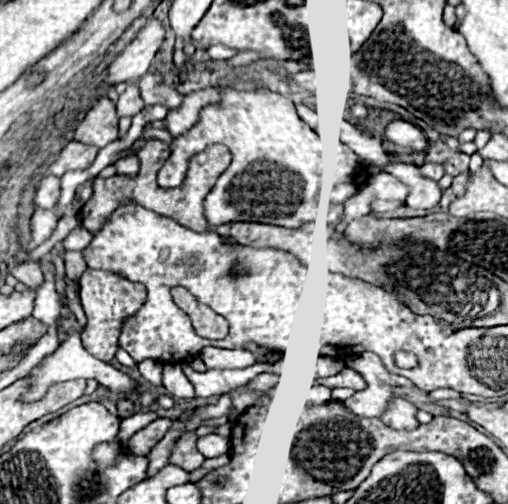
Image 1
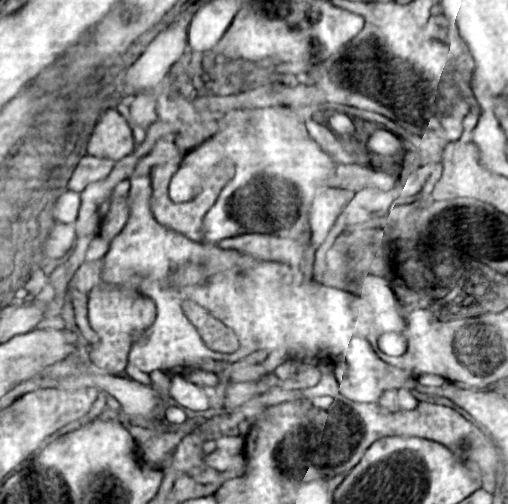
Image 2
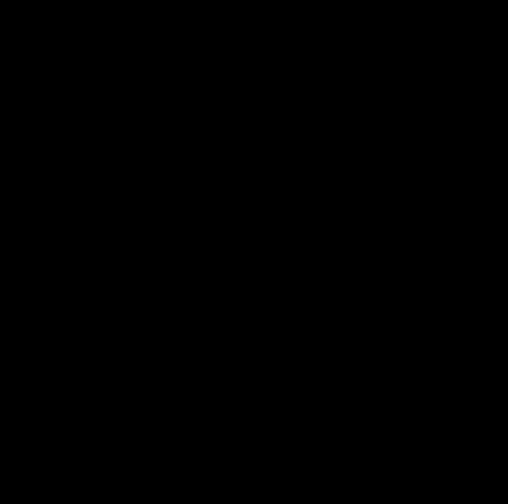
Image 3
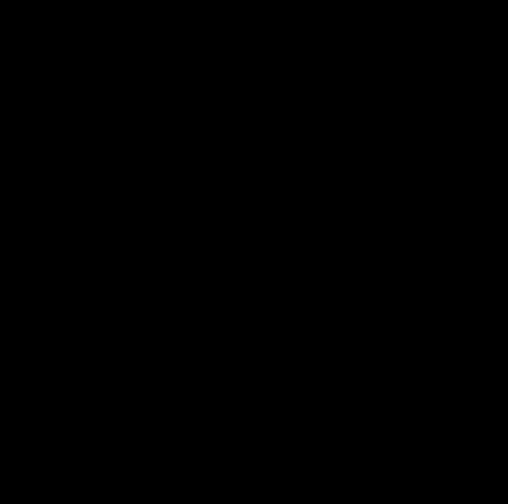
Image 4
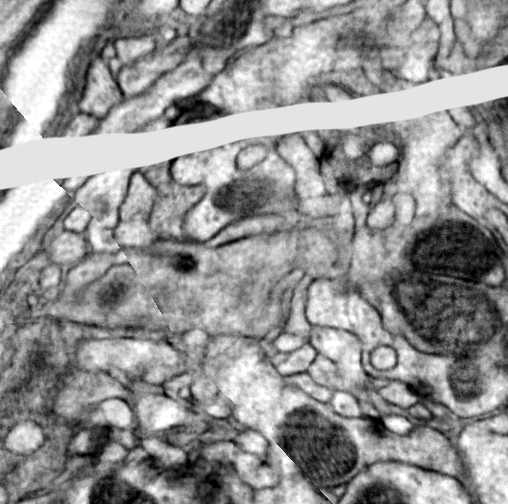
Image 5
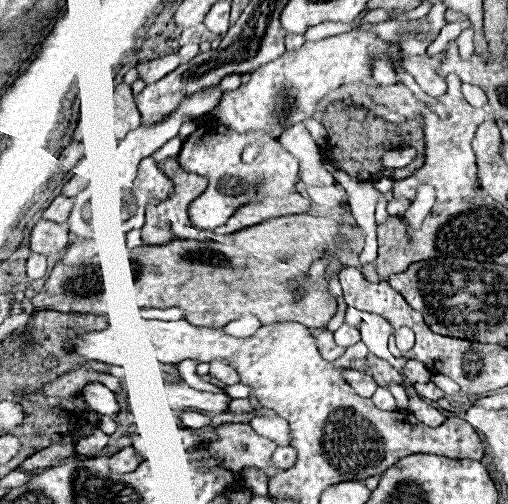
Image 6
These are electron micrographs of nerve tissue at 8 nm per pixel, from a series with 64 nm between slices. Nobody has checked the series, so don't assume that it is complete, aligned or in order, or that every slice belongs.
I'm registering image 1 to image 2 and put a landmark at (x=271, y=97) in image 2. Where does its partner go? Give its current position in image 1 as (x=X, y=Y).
(x=255, y=84)

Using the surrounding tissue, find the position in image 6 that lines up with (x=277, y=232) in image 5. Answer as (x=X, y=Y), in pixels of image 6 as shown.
(x=294, y=220)

